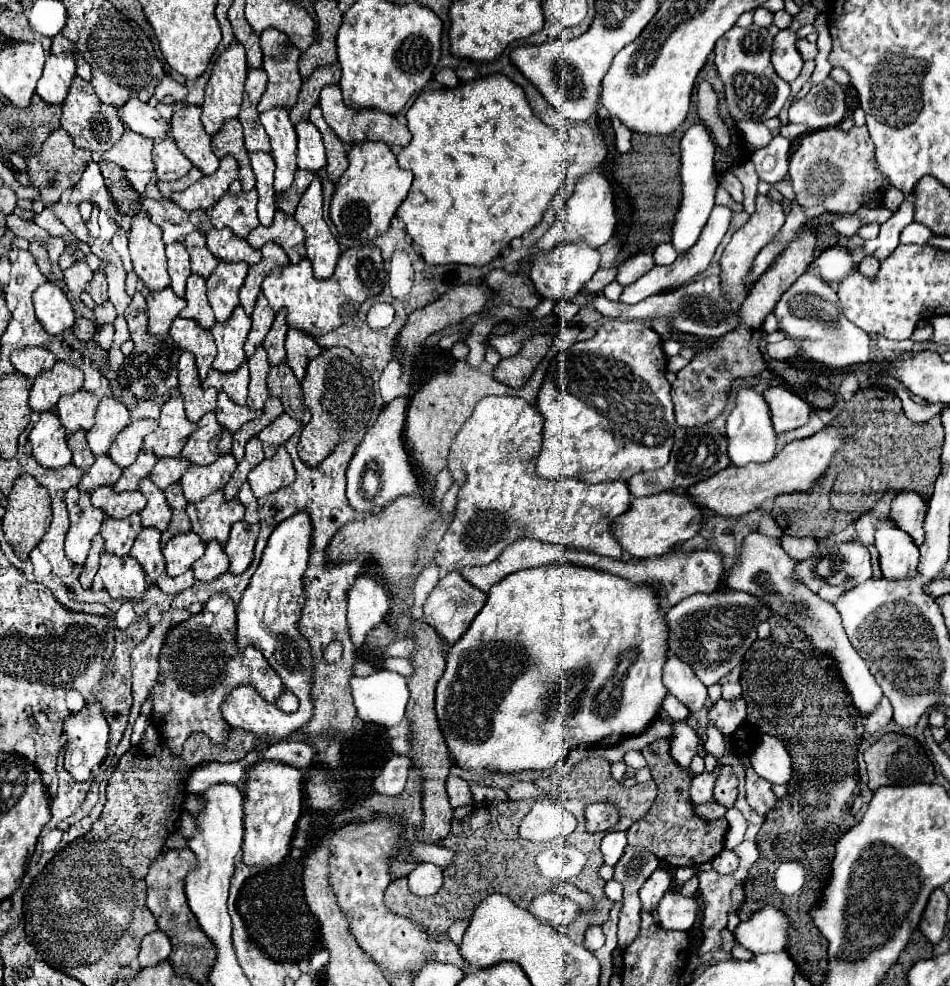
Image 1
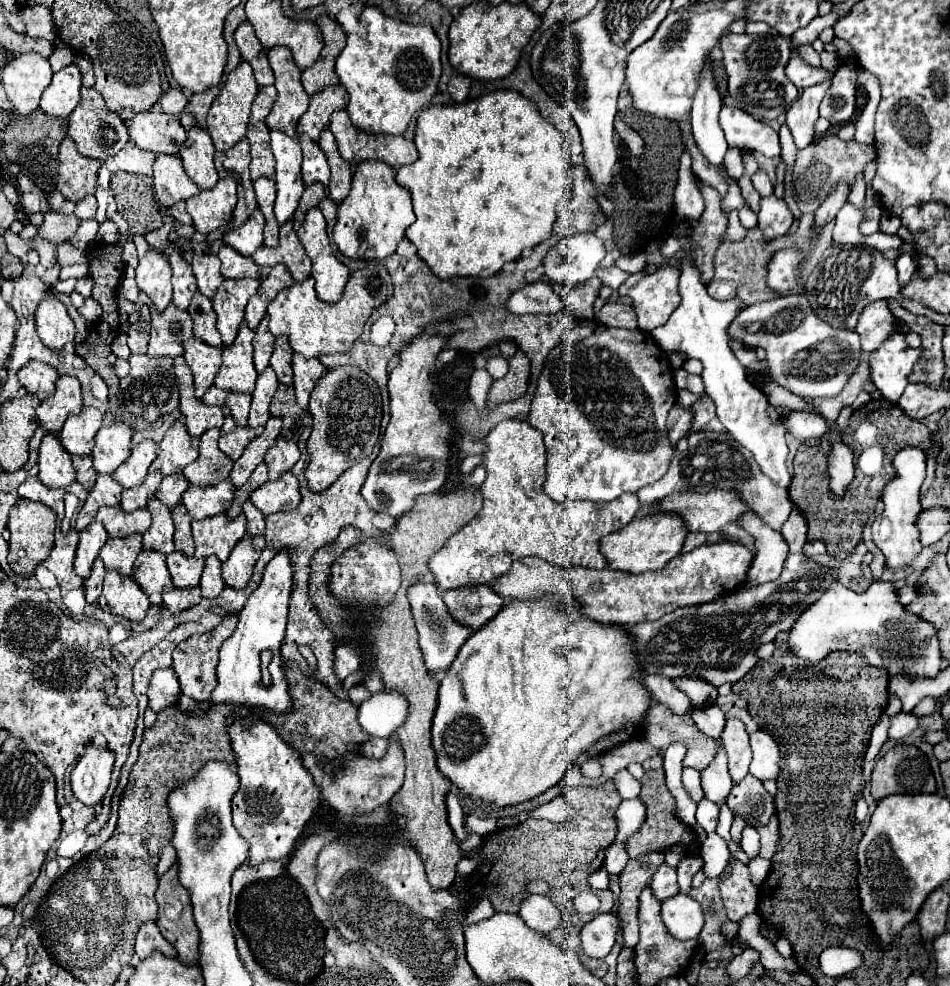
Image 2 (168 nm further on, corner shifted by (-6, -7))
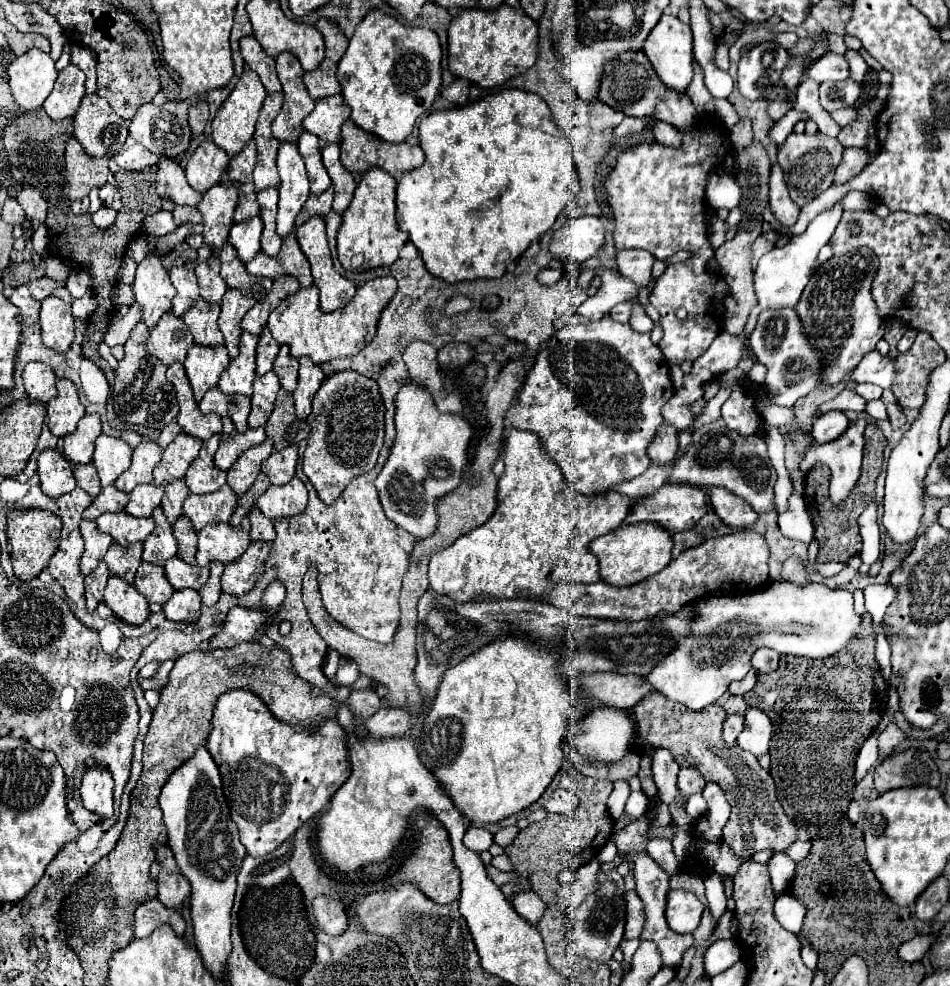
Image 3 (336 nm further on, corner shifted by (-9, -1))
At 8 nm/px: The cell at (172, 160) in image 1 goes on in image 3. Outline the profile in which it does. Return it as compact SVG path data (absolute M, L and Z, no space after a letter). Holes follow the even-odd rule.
M162 158L158 162L156 174L156 192L160 198L168 198L174 204L188 204L196 206L202 200L202 194L190 188L184 170L170 158Z

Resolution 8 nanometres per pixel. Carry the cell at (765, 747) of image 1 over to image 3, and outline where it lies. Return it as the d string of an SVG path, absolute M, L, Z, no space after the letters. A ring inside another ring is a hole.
M748 708L744 712L744 730L738 736L738 746L742 750L752 752L754 756L762 756L768 752L770 736L772 736L770 718L758 708Z

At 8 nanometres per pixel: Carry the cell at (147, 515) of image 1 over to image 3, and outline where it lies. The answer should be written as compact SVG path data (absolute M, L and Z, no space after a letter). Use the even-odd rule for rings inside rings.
M156 508L156 512L152 514L152 518L156 522L156 528L144 540L142 560L158 564L158 566L164 566L166 560L170 560L172 556L176 556L176 538L172 534L172 526L168 524L162 508Z

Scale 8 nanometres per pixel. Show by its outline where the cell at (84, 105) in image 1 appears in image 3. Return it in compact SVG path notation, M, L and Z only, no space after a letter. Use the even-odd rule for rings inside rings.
M86 94L74 116L74 136L90 156L114 156L128 138L128 124L98 94Z

